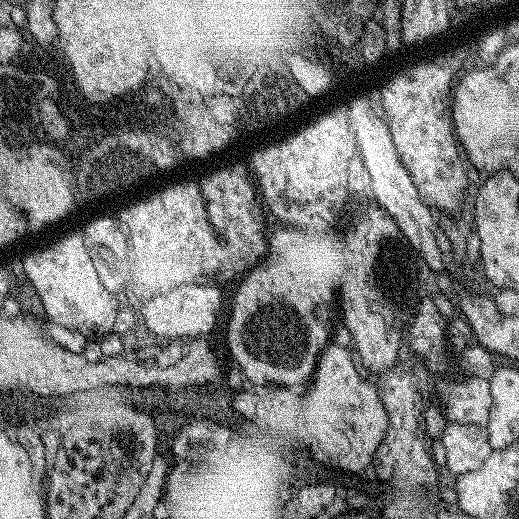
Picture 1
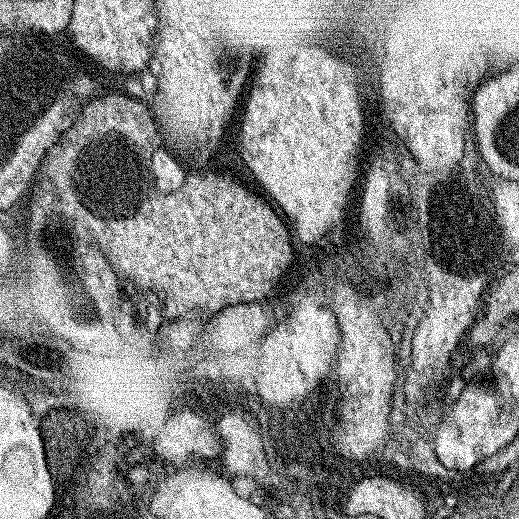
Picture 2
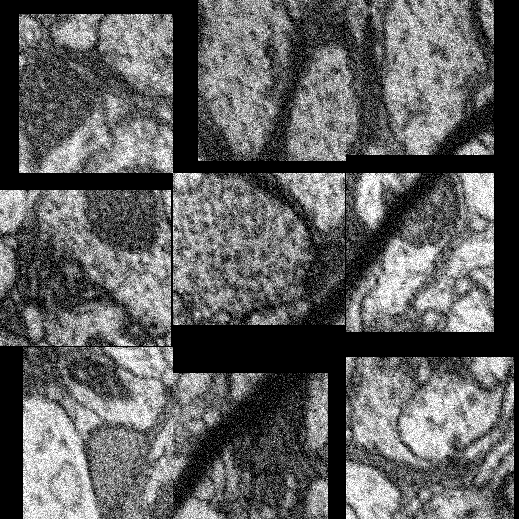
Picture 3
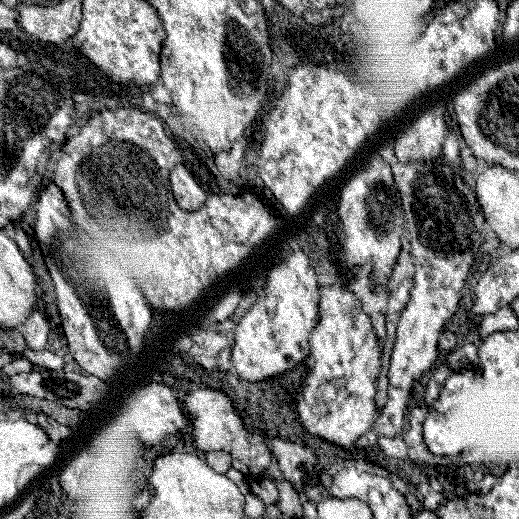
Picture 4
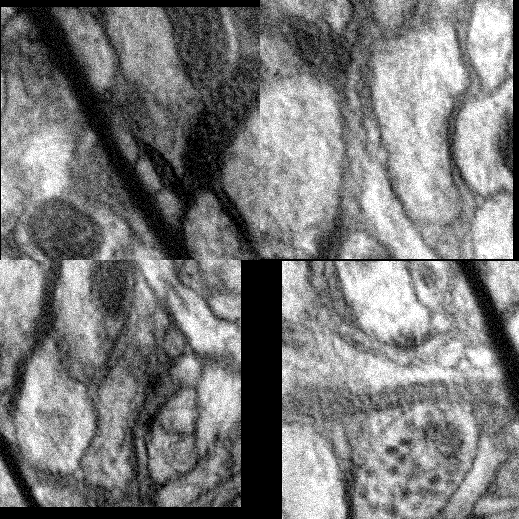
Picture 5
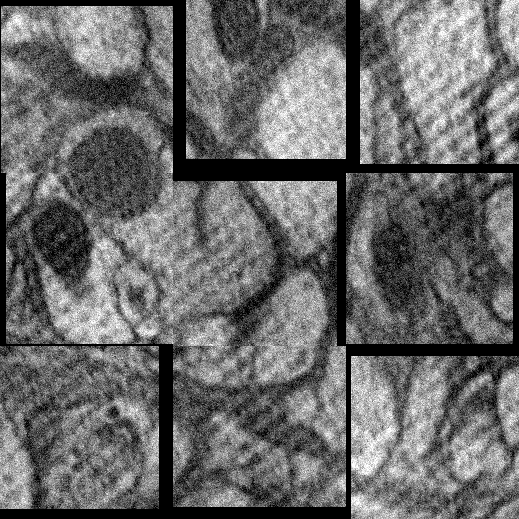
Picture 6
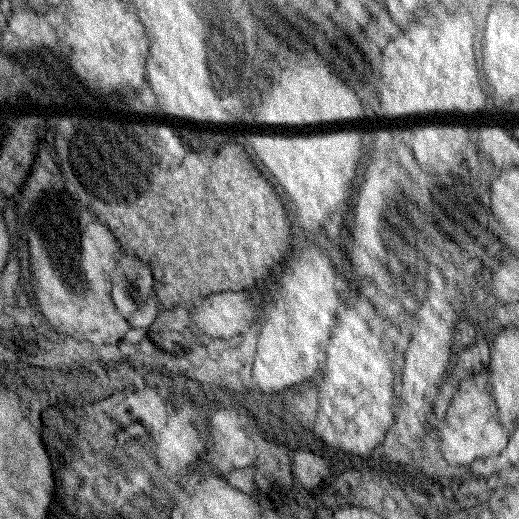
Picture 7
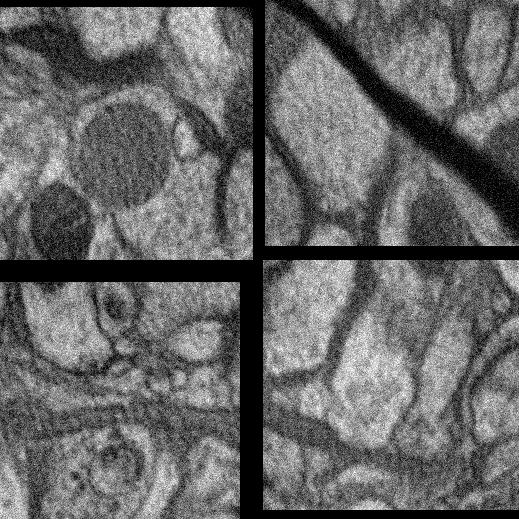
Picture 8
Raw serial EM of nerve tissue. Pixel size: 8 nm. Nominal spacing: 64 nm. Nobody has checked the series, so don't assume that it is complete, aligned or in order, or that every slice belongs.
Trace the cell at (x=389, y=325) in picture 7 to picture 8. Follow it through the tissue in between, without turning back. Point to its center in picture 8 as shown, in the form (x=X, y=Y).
(x=396, y=318)

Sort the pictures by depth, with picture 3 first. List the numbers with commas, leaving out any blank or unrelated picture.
3, 2, 4, 7, 6, 8, 5, 1

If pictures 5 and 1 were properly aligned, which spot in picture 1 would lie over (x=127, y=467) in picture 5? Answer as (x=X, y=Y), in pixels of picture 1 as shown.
(x=423, y=457)

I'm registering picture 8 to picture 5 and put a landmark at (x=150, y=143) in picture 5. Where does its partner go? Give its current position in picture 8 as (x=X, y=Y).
(x=190, y=102)

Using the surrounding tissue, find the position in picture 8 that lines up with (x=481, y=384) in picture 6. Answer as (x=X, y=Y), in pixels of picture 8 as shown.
(x=511, y=328)

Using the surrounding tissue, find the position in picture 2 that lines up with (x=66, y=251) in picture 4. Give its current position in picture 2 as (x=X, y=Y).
(x=50, y=233)

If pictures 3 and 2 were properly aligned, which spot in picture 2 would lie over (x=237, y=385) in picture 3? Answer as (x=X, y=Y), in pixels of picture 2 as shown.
(x=227, y=333)

